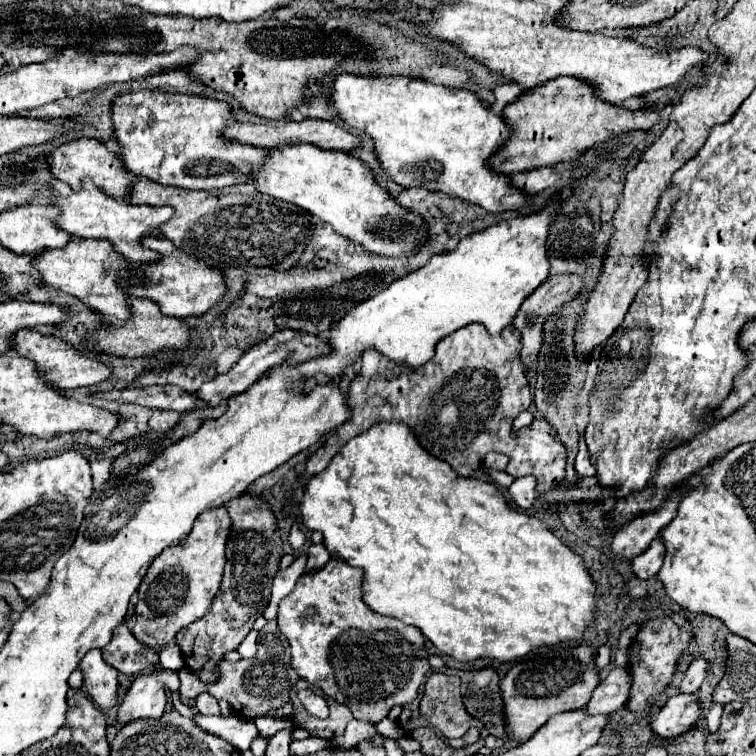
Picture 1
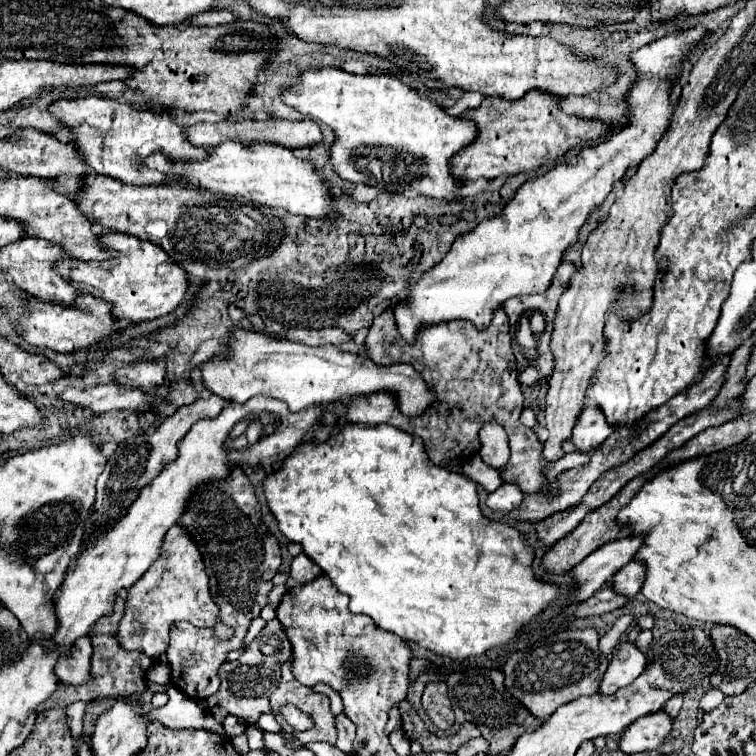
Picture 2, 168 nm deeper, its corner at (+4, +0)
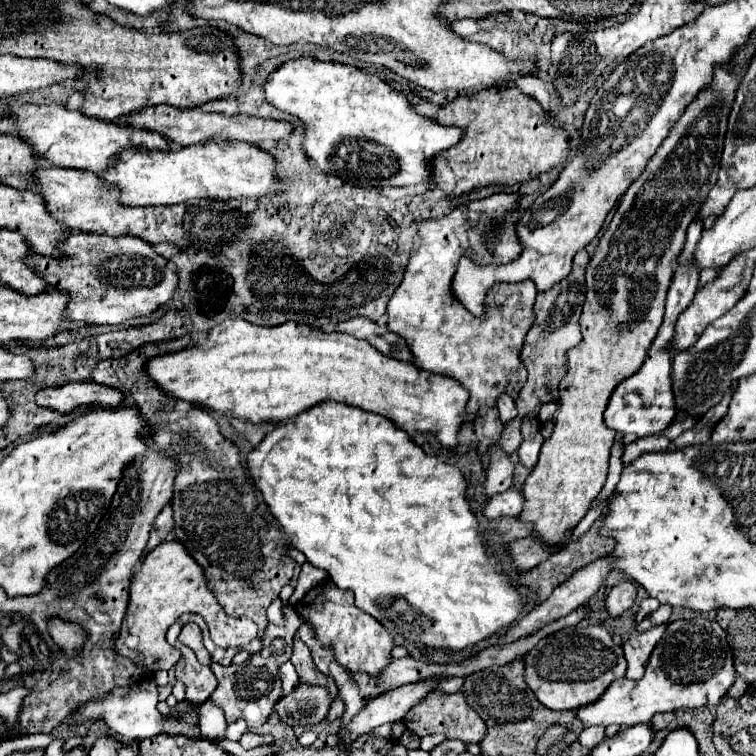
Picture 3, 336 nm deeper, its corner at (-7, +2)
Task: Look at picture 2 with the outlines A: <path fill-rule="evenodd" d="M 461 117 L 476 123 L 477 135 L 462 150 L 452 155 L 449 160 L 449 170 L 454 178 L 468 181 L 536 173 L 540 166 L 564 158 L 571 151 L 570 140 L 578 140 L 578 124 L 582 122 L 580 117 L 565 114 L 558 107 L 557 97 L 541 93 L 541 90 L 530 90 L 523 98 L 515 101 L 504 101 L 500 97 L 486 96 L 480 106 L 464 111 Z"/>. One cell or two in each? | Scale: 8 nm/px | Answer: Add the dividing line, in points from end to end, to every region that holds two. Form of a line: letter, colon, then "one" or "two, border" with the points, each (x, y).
A: one

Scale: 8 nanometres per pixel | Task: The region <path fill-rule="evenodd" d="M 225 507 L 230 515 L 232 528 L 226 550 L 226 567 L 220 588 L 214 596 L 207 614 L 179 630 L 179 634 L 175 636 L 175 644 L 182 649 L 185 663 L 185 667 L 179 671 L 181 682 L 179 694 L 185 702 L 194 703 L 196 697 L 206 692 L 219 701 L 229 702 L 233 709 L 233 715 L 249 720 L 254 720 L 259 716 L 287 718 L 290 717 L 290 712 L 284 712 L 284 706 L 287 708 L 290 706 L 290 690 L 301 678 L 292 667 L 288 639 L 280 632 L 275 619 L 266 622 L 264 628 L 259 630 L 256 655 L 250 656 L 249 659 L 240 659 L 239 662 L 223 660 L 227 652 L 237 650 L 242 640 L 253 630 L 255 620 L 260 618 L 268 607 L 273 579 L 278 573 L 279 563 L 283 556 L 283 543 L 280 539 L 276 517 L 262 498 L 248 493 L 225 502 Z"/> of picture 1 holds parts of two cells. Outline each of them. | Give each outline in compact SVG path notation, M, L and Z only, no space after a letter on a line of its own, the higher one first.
M245 493L225 502L232 528L226 550L226 567L216 596L205 616L179 630L175 644L182 649L187 669L193 670L201 682L218 678L218 665L231 650L253 630L257 618L263 615L271 598L273 579L283 556L282 540L276 517L262 498Z
M269 620L257 636L256 655L239 662L220 661L218 678L214 682L201 682L193 670L183 667L179 671L179 694L185 702L194 703L196 697L203 692L217 700L226 700L233 709L233 715L254 720L259 716L270 718L287 718L290 712L284 712L284 706L290 706L290 690L301 680L291 664L291 648L288 639L275 621Z

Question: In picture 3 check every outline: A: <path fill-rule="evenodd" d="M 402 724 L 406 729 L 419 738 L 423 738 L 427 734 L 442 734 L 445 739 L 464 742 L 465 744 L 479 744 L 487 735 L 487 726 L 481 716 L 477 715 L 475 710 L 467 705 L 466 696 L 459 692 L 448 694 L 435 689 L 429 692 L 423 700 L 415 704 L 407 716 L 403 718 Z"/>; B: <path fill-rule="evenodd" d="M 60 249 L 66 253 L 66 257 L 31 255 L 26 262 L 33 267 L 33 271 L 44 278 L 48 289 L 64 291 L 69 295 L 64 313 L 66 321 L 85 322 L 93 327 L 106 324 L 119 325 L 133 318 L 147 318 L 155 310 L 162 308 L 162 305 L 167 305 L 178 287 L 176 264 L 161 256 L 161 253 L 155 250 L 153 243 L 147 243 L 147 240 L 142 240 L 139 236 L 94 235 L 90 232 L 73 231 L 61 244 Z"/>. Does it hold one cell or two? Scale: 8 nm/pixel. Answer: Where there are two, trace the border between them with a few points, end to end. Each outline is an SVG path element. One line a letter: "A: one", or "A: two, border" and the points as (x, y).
A: one
B: one

